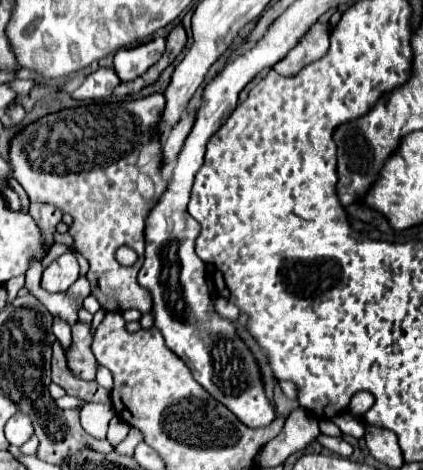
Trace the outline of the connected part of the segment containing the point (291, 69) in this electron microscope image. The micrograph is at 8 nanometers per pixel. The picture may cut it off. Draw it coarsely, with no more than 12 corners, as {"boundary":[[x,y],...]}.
{"boundary":[[317,21],[273,69],[299,73],[329,49],[329,25]]}

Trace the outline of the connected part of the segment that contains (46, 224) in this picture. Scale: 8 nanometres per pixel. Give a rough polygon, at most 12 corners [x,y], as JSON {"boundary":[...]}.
{"boundary":[[31,205],[45,245],[53,245],[53,233],[61,211],[53,205]]}

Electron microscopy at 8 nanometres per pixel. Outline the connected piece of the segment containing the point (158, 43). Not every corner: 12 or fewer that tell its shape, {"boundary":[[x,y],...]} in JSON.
{"boundary":[[159,37],[115,53],[113,69],[121,81],[141,77],[165,51]]}

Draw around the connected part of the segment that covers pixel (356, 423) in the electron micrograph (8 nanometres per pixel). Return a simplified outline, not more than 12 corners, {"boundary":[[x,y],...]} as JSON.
{"boundary":[[351,413],[335,417],[342,434],[363,438],[365,423]]}

